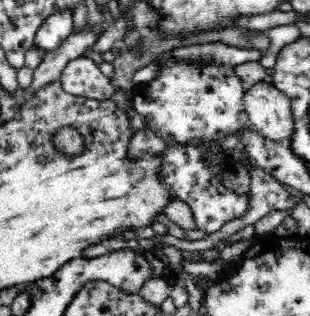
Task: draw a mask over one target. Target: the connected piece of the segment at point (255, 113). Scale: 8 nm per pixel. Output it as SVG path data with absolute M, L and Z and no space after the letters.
M259 82L246 89L243 105L250 128L268 140L291 144L294 116L290 99L282 91L272 83Z

